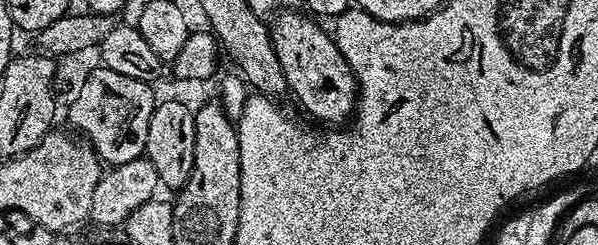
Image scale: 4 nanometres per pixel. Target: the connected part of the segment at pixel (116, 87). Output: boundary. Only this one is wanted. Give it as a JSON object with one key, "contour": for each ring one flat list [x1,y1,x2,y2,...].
{"contour":[[97,66,80,86,69,108,69,120,104,163,112,166,144,155,147,129,157,105,152,88,148,81,128,78,104,66]]}

